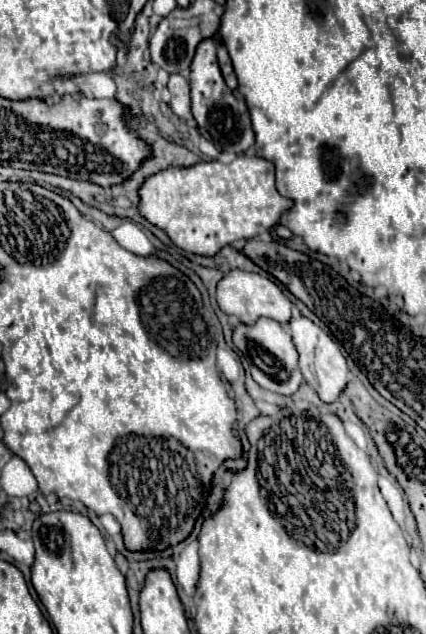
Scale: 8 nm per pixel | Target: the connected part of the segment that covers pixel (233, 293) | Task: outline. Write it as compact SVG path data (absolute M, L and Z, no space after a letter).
M233 269L229 271L217 285L217 305L223 313L237 317L243 325L253 325L259 317L275 319L281 325L287 325L293 317L293 303L285 297L281 287L271 281L269 277L263 277L259 273L247 273Z

